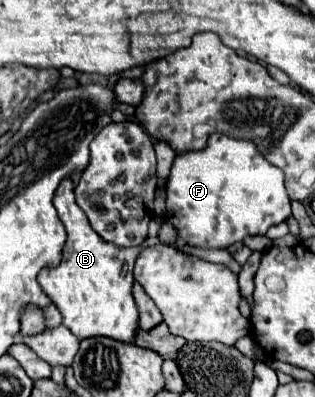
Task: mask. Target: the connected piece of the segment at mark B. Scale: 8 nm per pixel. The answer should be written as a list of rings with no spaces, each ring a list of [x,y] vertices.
[[[71,178],[61,180],[55,192],[55,206],[67,230],[67,240],[59,266],[41,270],[37,278],[43,292],[61,310],[63,324],[77,338],[109,336],[121,342],[133,342],[133,336],[139,328],[139,314],[131,296],[133,262],[143,246],[119,248],[101,240],[101,236],[89,226],[89,220],[75,202]]]

